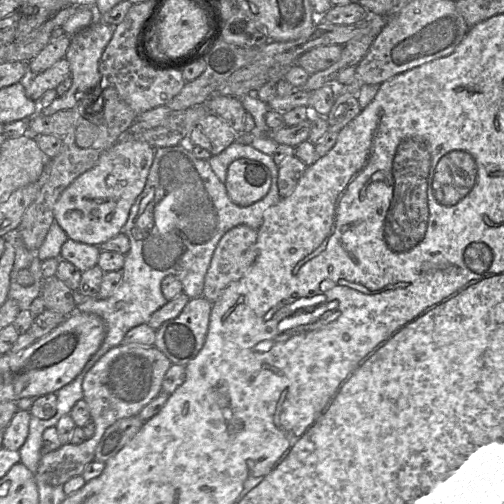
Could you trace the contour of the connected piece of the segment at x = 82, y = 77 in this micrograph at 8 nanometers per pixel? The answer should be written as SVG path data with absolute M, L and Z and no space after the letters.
M95 21L92 25L71 37L65 59L70 65L72 85L63 96L57 97L50 106L40 109L39 113L49 116L61 110L71 110L84 95L101 86L100 60L113 37L116 26Z

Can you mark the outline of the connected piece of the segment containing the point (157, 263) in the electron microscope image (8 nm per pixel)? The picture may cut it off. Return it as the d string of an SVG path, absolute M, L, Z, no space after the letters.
M189 144L155 148L146 185L132 205L128 220L122 228L122 233L130 241L130 250L125 255L121 285L112 296L90 296L91 299L76 308L78 312L93 313L104 320L105 339L81 373L55 392L58 397L56 414L47 420L31 417L27 439L19 449L20 462L35 478L42 456L43 432L56 426L58 420L70 414L75 403L84 398L83 380L95 363L111 348L121 345L130 329L147 324L152 314L168 302L162 293L162 280L174 275L181 281L183 293L190 299L203 296L205 276L223 235L238 225L247 225L258 230L265 212L280 200L278 175L272 176L270 191L262 200L242 207L232 202L225 183L214 173L209 161L196 158Z

